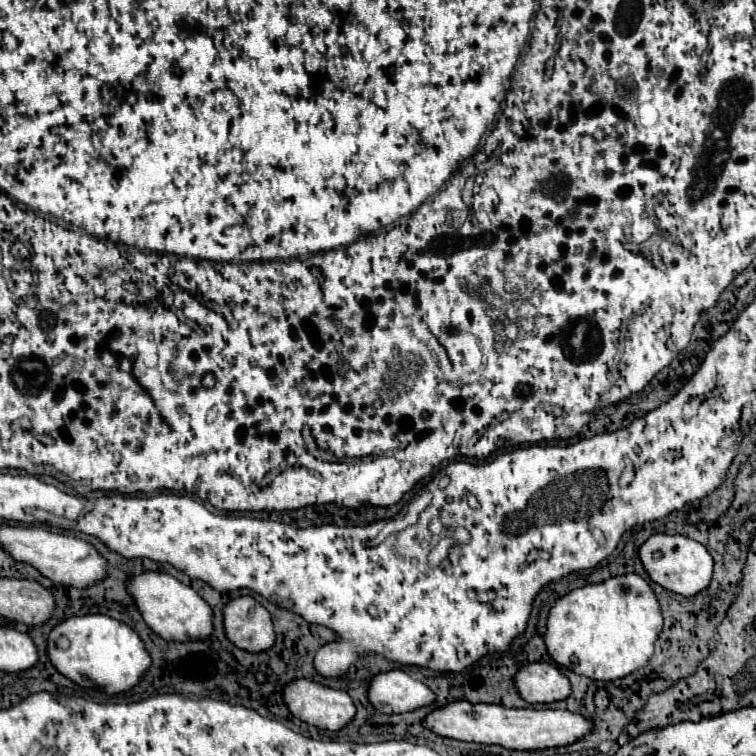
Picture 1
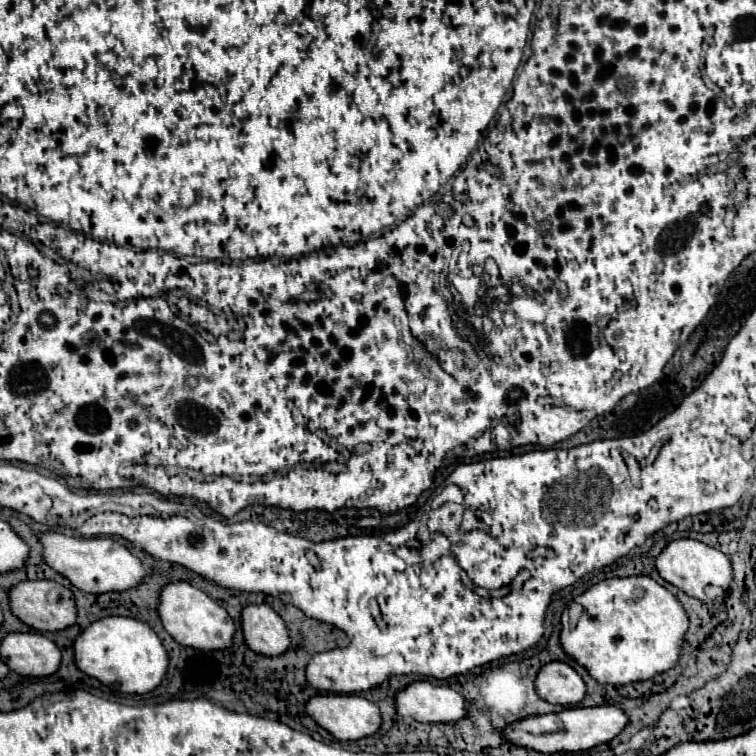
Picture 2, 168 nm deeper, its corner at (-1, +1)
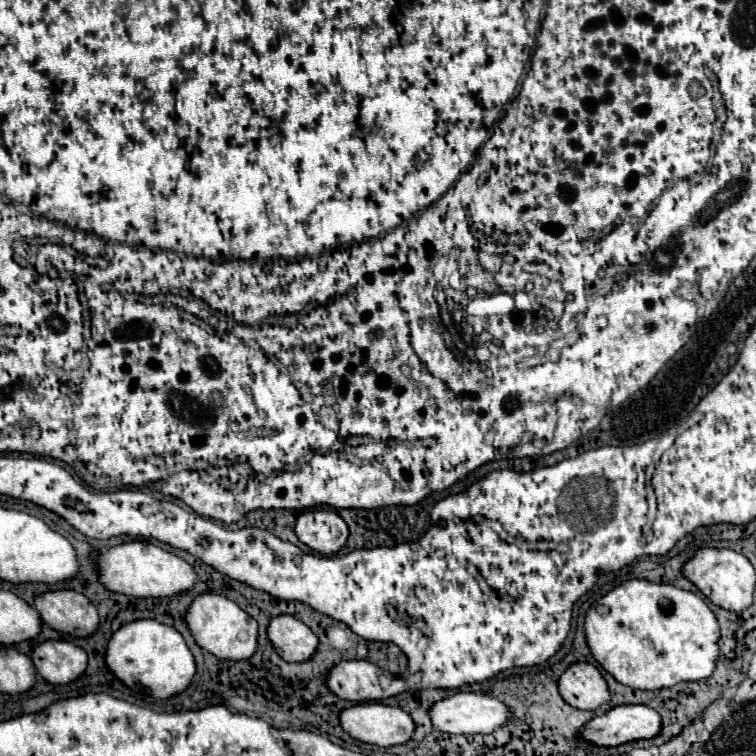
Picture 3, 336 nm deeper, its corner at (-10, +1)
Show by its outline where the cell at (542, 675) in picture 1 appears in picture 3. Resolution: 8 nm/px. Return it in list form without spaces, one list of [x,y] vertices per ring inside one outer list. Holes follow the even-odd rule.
[[[574,663],[570,665],[558,679],[558,689],[562,699],[576,707],[596,711],[604,703],[610,701],[610,693],[606,681],[600,671],[590,663]]]

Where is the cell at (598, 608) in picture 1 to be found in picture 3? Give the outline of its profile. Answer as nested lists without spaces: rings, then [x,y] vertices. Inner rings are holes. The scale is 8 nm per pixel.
[[[632,579],[614,587],[602,599],[598,599],[598,607],[600,605],[604,605],[602,611],[590,609],[584,617],[586,643],[600,667],[618,683],[632,689],[662,689],[672,687],[680,681],[698,681],[712,675],[718,657],[720,633],[714,613],[698,595],[674,585]]]

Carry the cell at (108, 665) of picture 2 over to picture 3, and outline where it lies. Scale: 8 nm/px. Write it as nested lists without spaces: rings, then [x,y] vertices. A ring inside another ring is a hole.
[[[138,619],[112,633],[106,645],[104,663],[124,685],[130,689],[142,685],[156,699],[168,699],[184,691],[196,673],[196,663],[184,637],[174,627],[162,625],[154,619]]]

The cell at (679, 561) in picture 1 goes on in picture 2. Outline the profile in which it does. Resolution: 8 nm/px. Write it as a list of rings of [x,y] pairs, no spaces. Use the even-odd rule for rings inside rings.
[[[695,539],[671,541],[657,557],[657,571],[665,581],[669,581],[677,589],[685,591],[689,597],[695,597],[703,603],[709,603],[709,601],[717,605],[723,603],[733,583],[733,569],[731,569],[729,557]]]

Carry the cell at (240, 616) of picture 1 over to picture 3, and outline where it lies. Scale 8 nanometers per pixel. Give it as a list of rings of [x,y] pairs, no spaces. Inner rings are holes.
[[[292,615],[272,617],[268,623],[268,639],[284,661],[306,661],[318,645],[312,629]]]

